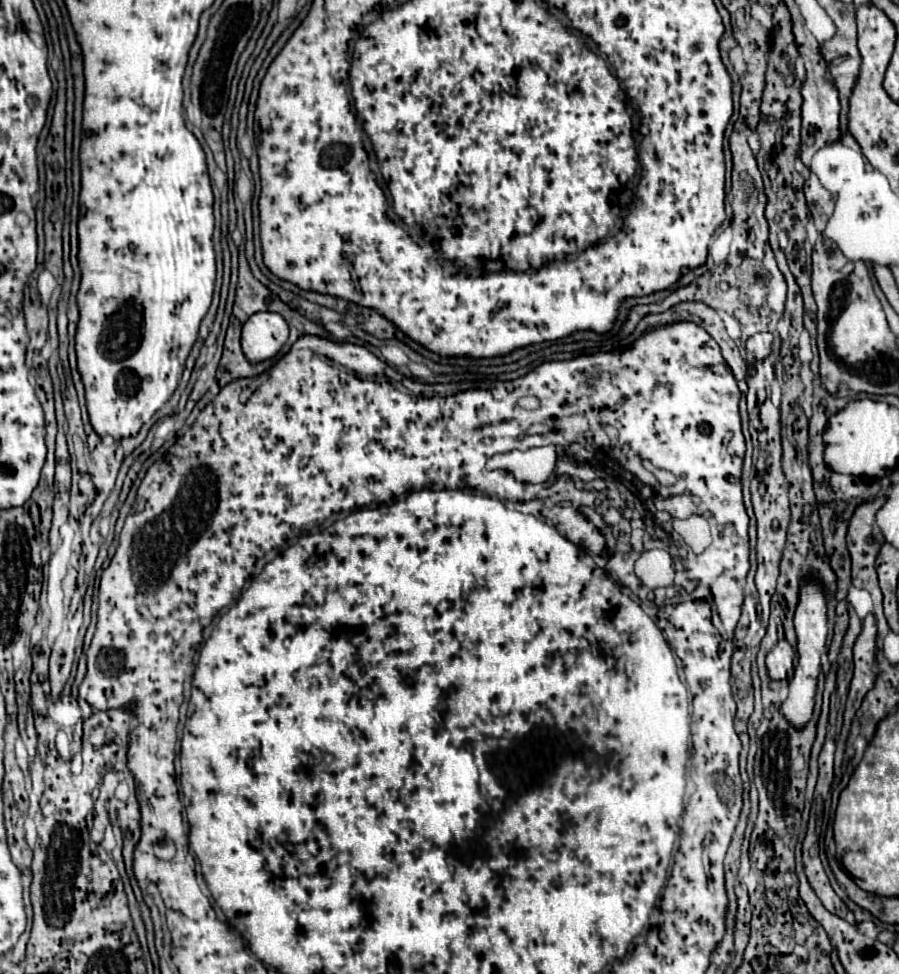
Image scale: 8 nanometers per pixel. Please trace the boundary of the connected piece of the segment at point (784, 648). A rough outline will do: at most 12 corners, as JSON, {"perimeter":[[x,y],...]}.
{"perimeter":[[783,639],[767,655],[771,679],[787,679],[793,647]]}

